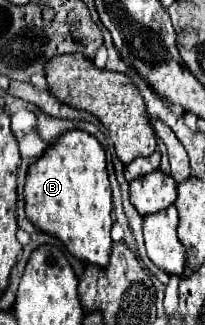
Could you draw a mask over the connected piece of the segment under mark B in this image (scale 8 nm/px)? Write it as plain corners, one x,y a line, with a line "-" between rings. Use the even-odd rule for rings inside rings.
83,130
61,134
45,154
27,170
25,182
27,218
43,232
59,238
67,250
85,262
107,266
111,254
113,204
107,178
107,160
101,144

